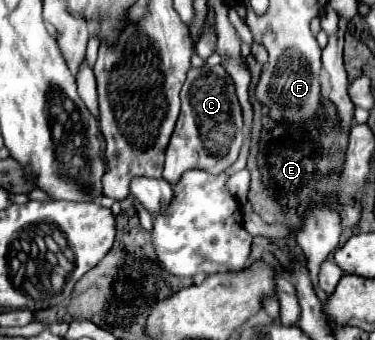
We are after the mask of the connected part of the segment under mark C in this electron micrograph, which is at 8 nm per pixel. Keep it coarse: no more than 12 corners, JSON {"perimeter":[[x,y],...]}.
{"perimeter":[[222,65],[190,69],[164,179],[222,173],[242,107]]}

